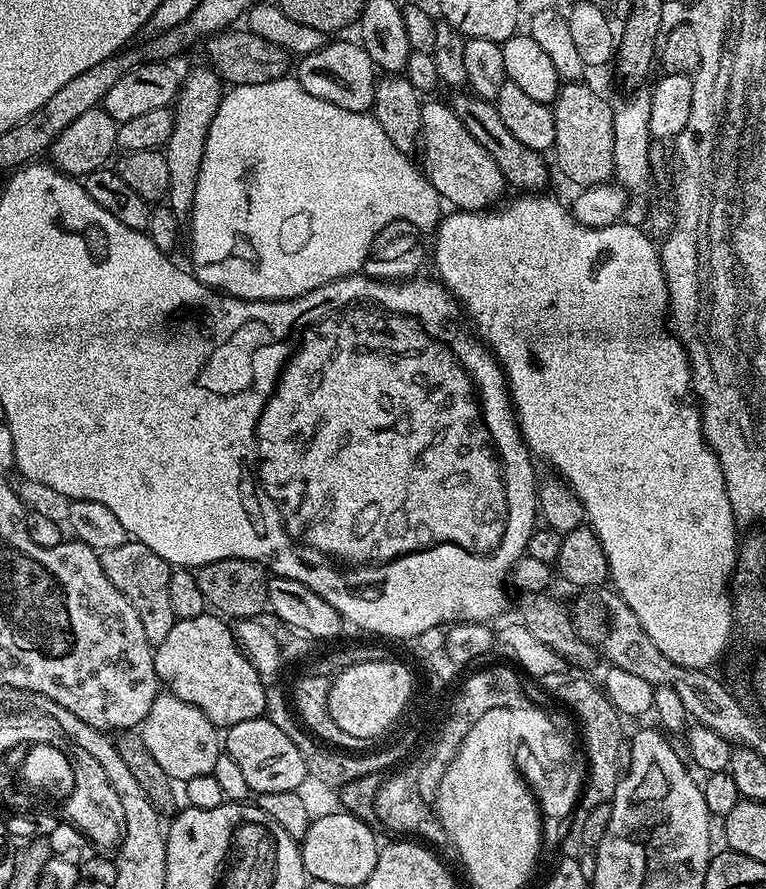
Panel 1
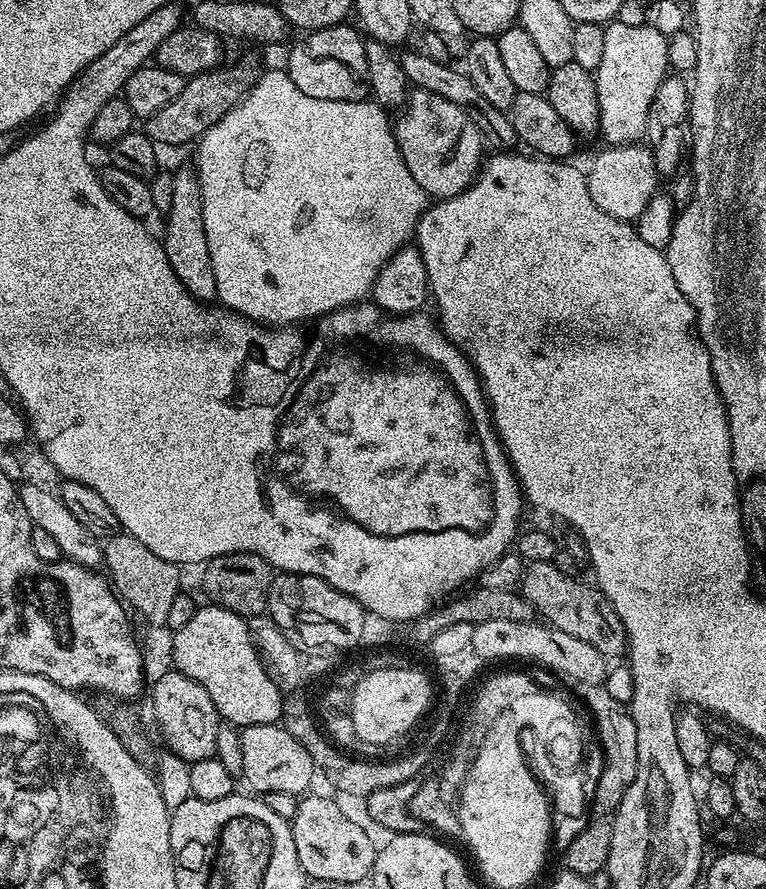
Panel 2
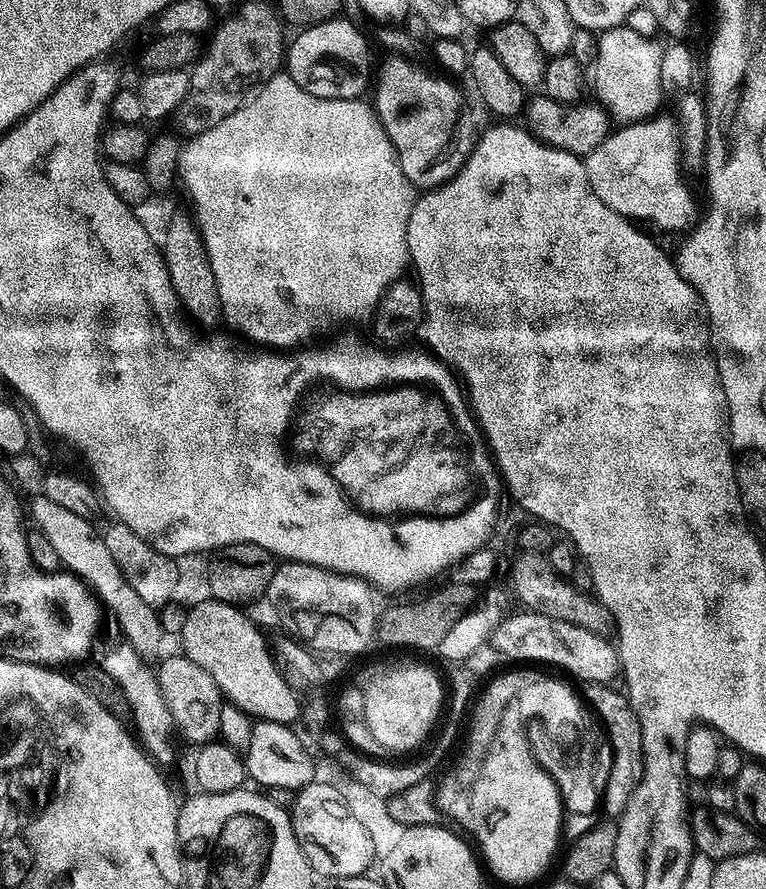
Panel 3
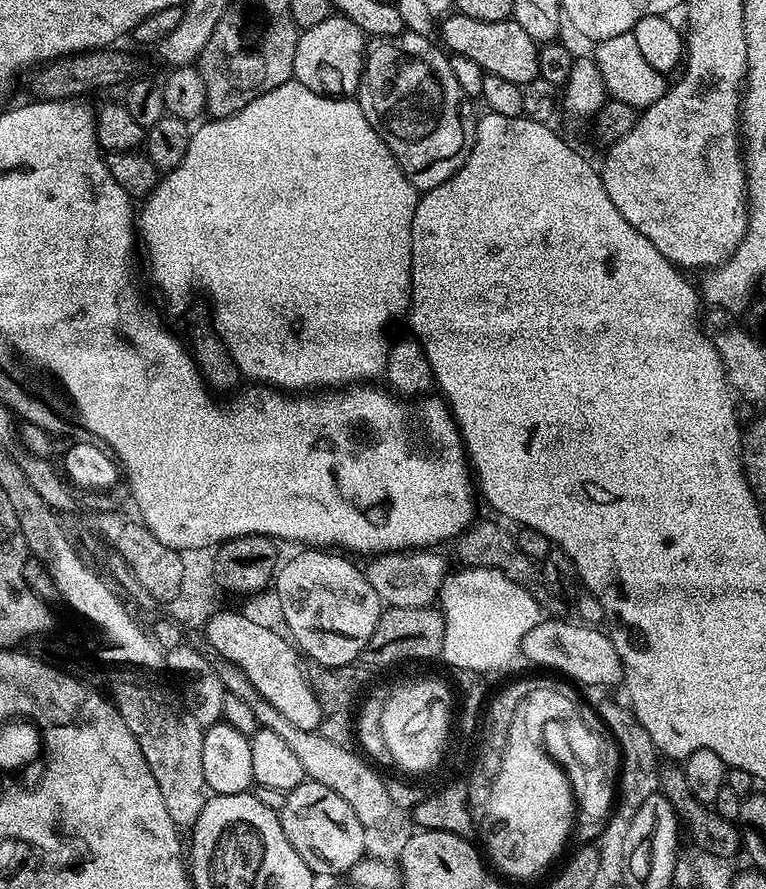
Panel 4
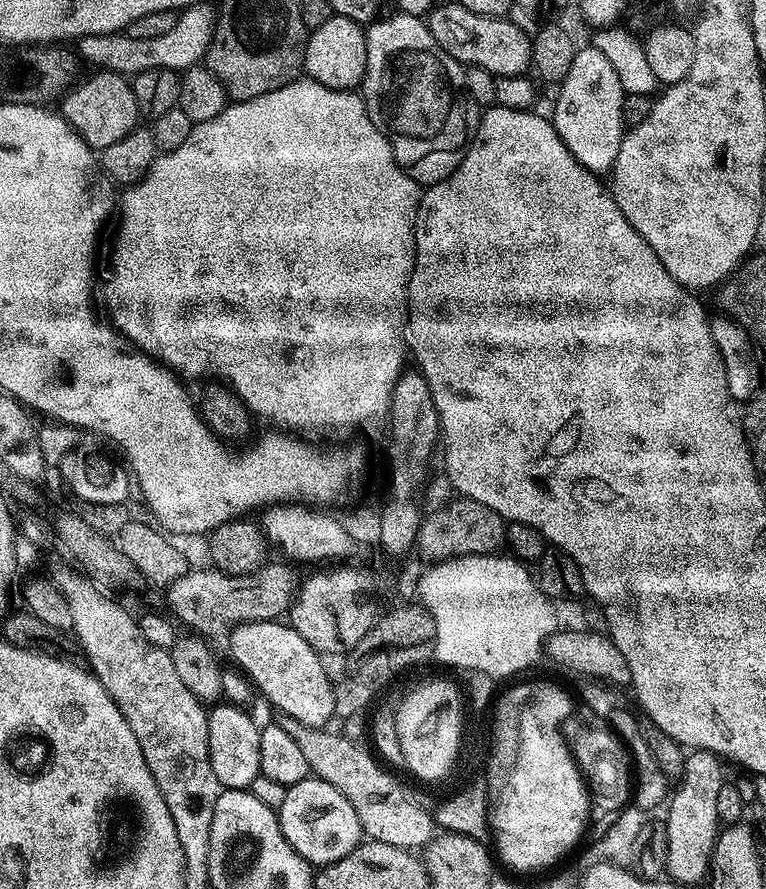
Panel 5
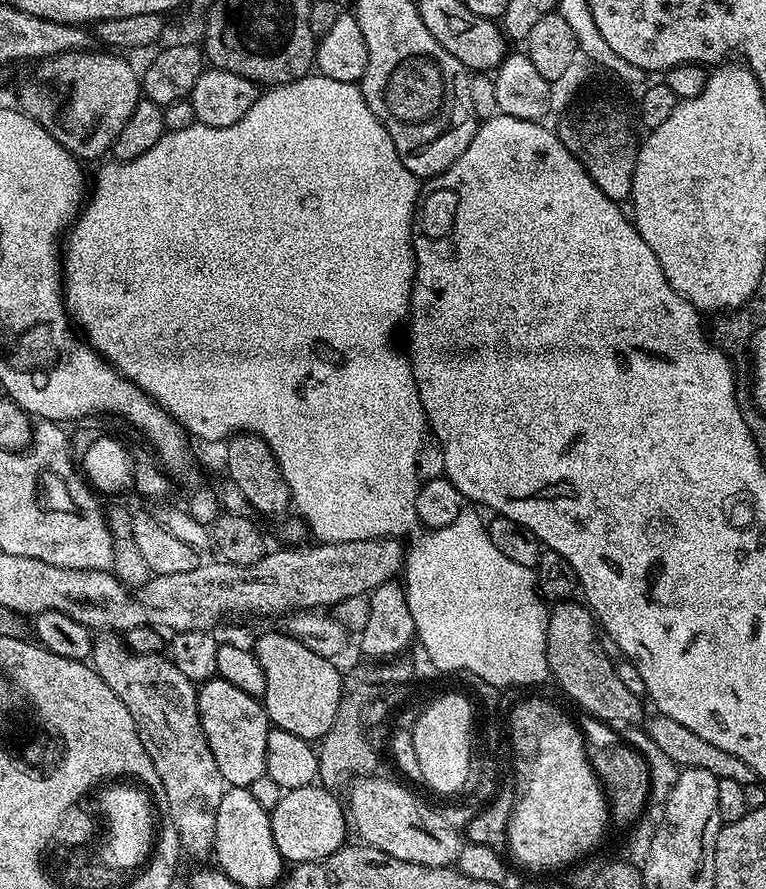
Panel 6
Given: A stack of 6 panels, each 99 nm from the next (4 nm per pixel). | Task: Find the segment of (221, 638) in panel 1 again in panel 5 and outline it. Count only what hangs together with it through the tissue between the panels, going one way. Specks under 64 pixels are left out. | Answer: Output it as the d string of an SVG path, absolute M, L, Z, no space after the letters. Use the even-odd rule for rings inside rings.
M279 619L268 621L252 621L249 624L240 624L227 637L228 648L232 651L235 667L244 673L254 685L260 696L264 695L277 709L277 713L294 718L302 722L307 728L323 729L328 719L332 720L335 710L335 694L333 692L333 677L328 677L324 669L321 653L292 628L291 623L281 622Z

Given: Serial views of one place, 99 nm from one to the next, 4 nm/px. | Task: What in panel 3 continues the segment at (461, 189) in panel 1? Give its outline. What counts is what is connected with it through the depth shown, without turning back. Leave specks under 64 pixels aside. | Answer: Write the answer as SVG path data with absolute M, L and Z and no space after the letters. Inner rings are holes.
M400 54L387 58L389 60L381 64L379 61L374 72L374 91L370 100L376 117L394 146L402 174L406 174L408 183L417 190L436 188L455 176L472 153L474 131L468 104L463 94L451 84L451 79L443 75L435 76L411 64Z

